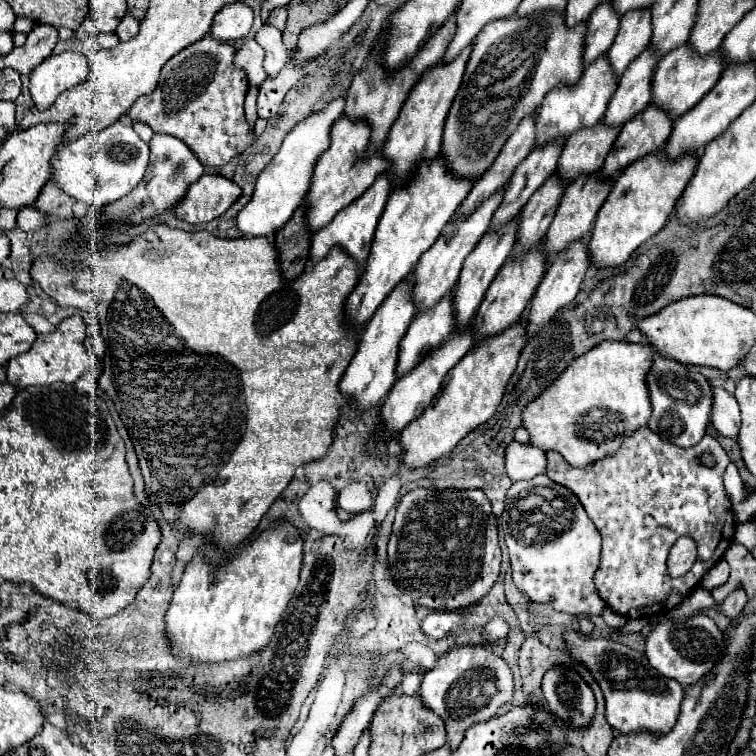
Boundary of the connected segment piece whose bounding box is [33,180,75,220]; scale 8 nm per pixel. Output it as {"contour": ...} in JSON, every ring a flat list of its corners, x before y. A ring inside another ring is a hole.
{"contour":[[49,180,33,206,41,208,41,212,49,214,55,220,67,220,73,216,73,212,71,212,73,204,75,204,75,200,69,200,69,196,57,186,57,182]]}

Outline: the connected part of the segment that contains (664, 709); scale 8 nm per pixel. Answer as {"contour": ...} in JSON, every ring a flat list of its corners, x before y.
{"contour":[[567,630,567,650,579,662,583,662,601,684,607,702,607,722,621,734,631,732,669,732,681,712,685,690,677,680,661,676,645,658,645,654,615,642,615,640,585,640,581,632]]}

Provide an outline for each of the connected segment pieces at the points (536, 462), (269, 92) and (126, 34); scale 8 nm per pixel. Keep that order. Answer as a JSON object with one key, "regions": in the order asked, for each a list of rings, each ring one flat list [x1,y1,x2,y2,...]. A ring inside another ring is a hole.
{"regions":[[[519,442,509,444,505,462,507,462,509,478,513,482,535,478,537,474,545,474,545,468,547,468,545,450,529,444,519,444]],[[311,64,309,68,305,68,305,72,293,72,293,68,285,66,277,76,269,76,265,84,259,88,259,100,257,100,259,118,275,116,289,88,295,86,309,70,311,70]],[[127,14,127,16,121,20,121,24,117,26,117,36,119,36,121,42,127,42,127,40,135,38,137,32,139,32,139,20,133,18,131,14]]]}

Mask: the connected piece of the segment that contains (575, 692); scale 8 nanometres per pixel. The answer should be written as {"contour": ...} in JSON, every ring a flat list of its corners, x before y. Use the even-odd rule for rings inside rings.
{"contour":[[553,666,543,676,541,688,549,708,565,722,565,726,583,728,591,724,595,696,579,672,567,666]]}

